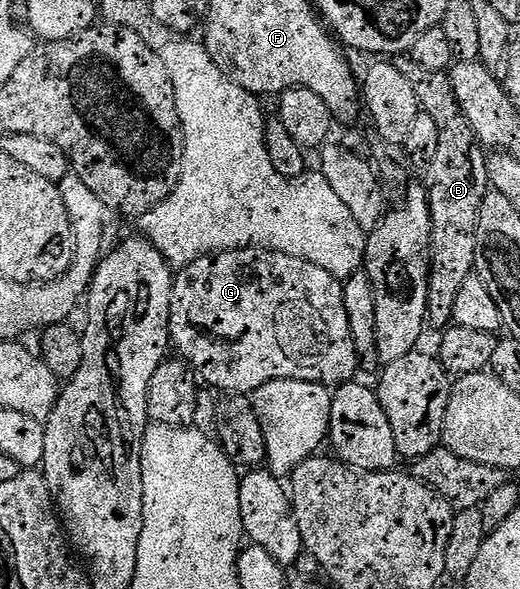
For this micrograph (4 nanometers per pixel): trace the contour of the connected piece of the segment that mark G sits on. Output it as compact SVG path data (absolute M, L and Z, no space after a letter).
M244 247L238 251L220 251L218 255L206 255L197 261L193 261L188 267L182 268L174 276L171 285L171 342L177 348L179 346L178 354L189 364L192 372L200 380L203 379L211 387L216 387L219 391L227 391L223 393L234 393L237 395L250 396L261 385L265 385L269 381L277 381L278 379L296 379L297 381L309 381L310 383L322 383L324 385L342 385L352 382L356 378L355 367L357 371L357 356L355 353L355 346L353 345L353 337L349 329L349 317L345 309L345 297L343 296L343 283L333 277L333 273L325 273L325 269L321 269L321 265L313 265L309 261L301 261L297 257L289 257L280 251L266 251L263 247Z

